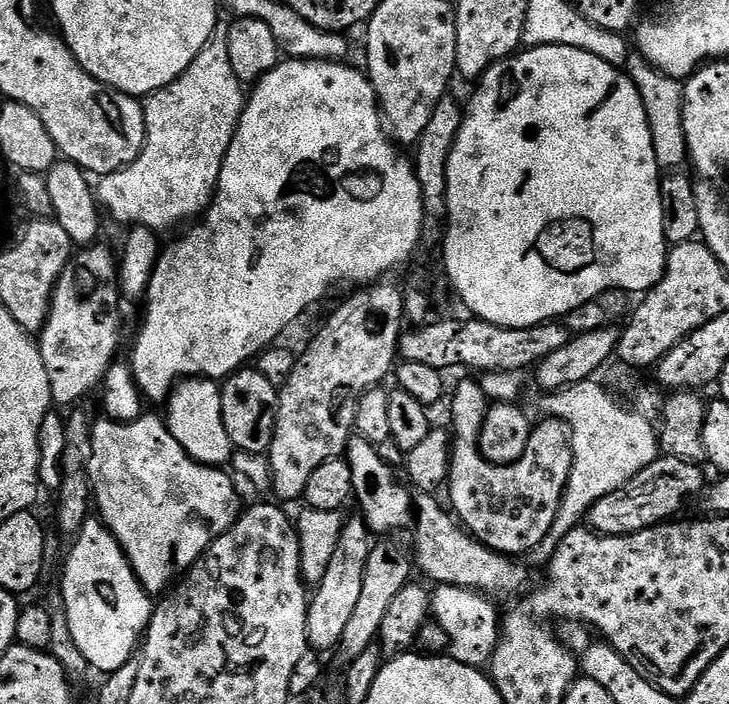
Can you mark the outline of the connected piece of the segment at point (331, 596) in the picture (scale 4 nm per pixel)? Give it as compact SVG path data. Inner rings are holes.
M363 515L345 519L344 528L340 531L338 546L334 546L334 555L330 557L330 566L326 566L326 575L322 582L315 585L308 602L306 634L308 647L313 652L328 654L328 651L339 649L342 634L346 630L354 609L362 594L362 582L366 575L366 562L372 553L374 533L368 527Z

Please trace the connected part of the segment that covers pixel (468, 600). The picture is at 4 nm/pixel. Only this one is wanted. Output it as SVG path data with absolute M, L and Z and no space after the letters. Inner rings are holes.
M442 584L431 589L432 616L435 623L446 630L447 655L471 668L487 669L492 663L492 655L500 641L501 621L488 612L487 595L472 592L468 588L459 588L453 584Z

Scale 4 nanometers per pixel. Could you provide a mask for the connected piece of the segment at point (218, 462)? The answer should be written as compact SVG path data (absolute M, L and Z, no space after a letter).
M188 377L179 381L169 396L165 423L175 440L192 460L212 467L223 467L232 459L234 451L225 423L222 420L221 385L207 377Z

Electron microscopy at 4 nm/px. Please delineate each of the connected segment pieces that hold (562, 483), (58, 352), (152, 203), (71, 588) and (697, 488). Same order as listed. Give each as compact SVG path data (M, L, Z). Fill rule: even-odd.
M475 379L464 380L456 389L451 389L450 400L452 396L452 424L450 423L450 432L452 435L452 465L448 471L448 482L446 485L446 493L452 499L450 503L451 511L454 513L457 521L467 531L471 532L480 543L484 544L487 548L492 548L496 552L502 552L506 556L513 558L520 558L527 554L534 546L538 546L538 542L542 542L542 538L546 538L546 534L550 530L550 526L554 526L554 518L558 514L558 506L560 505L560 499L564 496L564 487L568 484L570 478L570 470L572 469L572 442L570 439L570 433L563 421L555 418L546 418L539 421L540 424L536 424L533 427L532 434L527 442L527 448L523 452L522 458L516 460L512 464L492 464L489 460L484 459L484 455L480 453L480 430L482 428L482 422L484 421L484 414L486 411L486 397L483 392L482 386Z
M84 246L68 261L56 283L44 328L38 333L46 378L50 378L53 401L72 404L98 388L96 367L107 366L120 344L120 274L118 260L108 248Z
M217 23L210 42L206 42L206 46L200 51L198 58L190 62L188 69L174 82L170 82L170 86L151 92L143 101L144 148L130 166L99 177L98 200L103 209L127 226L143 226L153 230L172 228L183 220L191 221L199 217L216 194L216 183L222 174L226 150L230 150L240 115L244 113L244 88L238 74L234 74L234 66L230 66L228 24Z
M89 518L84 521L84 525L80 527L80 531L76 533L74 539L71 541L72 553L68 556L68 561L64 564L64 581L60 584L60 592L62 597L62 603L64 606L64 612L68 615L68 621L70 622L70 634L74 634L74 642L78 646L78 650L82 650L82 654L86 657L89 665L93 669L97 668L100 674L107 674L118 670L118 666L122 666L128 660L133 659L134 653L137 651L138 645L141 643L142 637L145 635L146 629L150 621L152 621L152 609L154 607L149 593L145 592L143 586L138 582L138 578L134 574L134 570L130 566L130 562L126 558L126 554L122 550L122 546L116 541L115 536L112 535L111 530L104 525L104 521L99 518Z
M661 455L650 466L646 466L630 482L611 494L600 498L591 507L586 517L589 527L604 536L628 536L656 524L665 523L692 496L699 497L706 486L704 471L699 465L688 463L673 456Z

